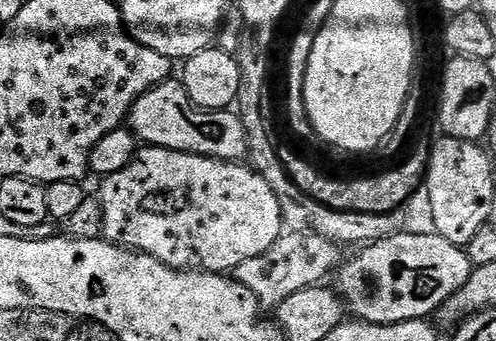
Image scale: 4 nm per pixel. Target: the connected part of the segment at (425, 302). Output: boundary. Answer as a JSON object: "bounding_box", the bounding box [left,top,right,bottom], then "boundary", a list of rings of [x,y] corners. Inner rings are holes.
{"bounding_box":[334,231,474,325],"boundary":[[[405,231],[381,241],[374,241],[359,250],[357,257],[343,262],[334,274],[335,292],[344,303],[345,310],[355,320],[371,325],[393,325],[403,321],[428,319],[439,310],[450,295],[454,295],[470,279],[474,266],[461,246],[442,239],[435,231]]]}

